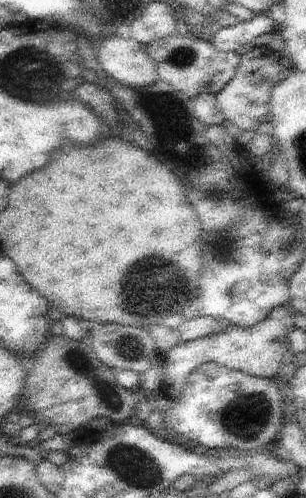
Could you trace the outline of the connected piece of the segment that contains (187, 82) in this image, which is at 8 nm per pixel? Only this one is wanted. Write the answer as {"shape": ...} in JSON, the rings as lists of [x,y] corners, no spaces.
{"shape":[[[174,34],[172,37],[144,44],[144,49],[154,59],[159,79],[170,83],[172,87],[176,87],[192,99],[202,93],[220,93],[232,81],[242,62],[238,52],[218,51],[211,41],[204,41],[193,35]]]}

